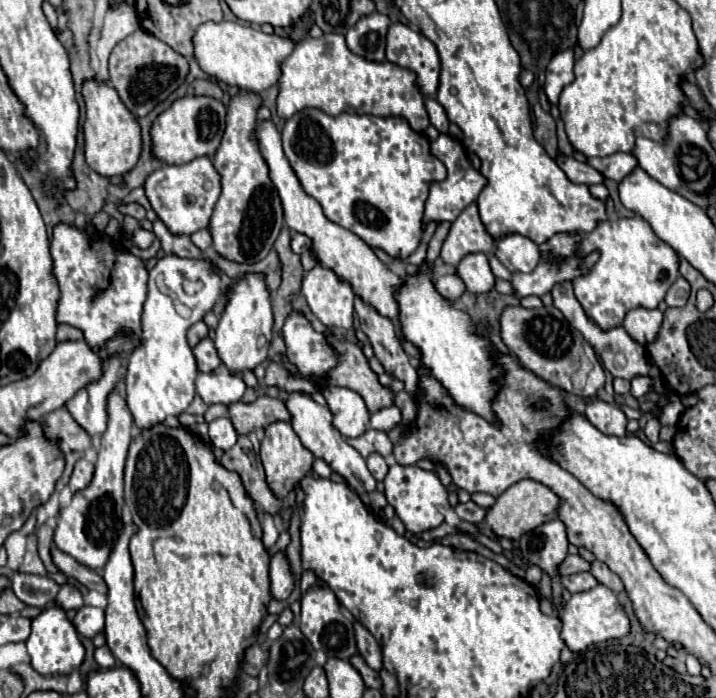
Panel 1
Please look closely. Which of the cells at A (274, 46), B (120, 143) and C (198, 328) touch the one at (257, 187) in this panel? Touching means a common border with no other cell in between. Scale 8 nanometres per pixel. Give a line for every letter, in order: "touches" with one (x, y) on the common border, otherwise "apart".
A: touches (251, 91)
B: apart
C: apart

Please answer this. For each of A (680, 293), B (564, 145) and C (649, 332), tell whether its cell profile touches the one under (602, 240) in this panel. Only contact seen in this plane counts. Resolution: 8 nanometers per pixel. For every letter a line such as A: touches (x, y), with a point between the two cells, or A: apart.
A: touches (668, 290)
B: apart
C: touches (638, 308)

